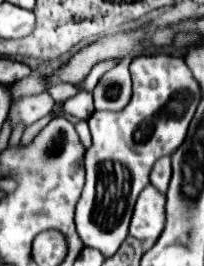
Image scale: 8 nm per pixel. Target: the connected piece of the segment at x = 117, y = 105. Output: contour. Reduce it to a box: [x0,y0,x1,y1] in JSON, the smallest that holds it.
[94,60,132,110]

